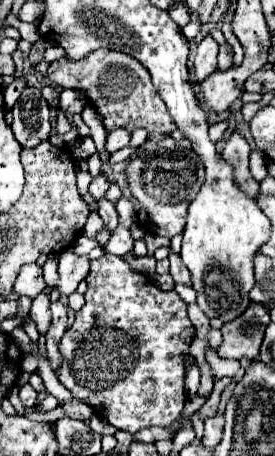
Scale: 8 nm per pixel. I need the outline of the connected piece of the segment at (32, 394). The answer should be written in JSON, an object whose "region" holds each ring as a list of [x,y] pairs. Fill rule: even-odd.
{"region":[[[23,384],[21,390],[19,390],[19,398],[21,398],[21,402],[23,402],[25,408],[33,408],[35,400],[37,400],[37,392],[29,384]]]}

